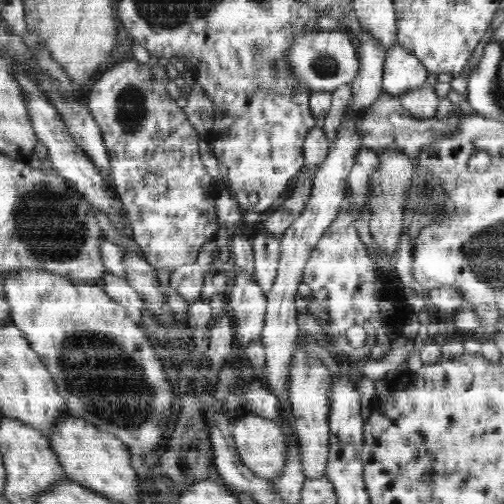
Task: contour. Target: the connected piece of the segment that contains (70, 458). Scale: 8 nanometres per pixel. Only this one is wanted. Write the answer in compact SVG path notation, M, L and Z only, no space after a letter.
M66 413L57 420L48 437L65 477L70 481L114 502L138 502L138 476L130 466L130 454L113 434L102 432L89 422Z

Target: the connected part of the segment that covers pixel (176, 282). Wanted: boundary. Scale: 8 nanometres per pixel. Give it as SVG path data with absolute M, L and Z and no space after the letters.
M198 263L183 264L172 272L169 286L176 289L186 303L192 305L202 296L204 276L205 269L202 269Z

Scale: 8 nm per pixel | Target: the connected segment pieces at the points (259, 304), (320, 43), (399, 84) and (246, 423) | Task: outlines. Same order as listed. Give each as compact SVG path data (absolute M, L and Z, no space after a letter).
M234 272L233 284L227 291L226 301L232 309L235 343L240 349L261 341L266 318L266 296L255 277Z
M344 30L314 31L300 35L289 48L288 61L290 69L294 70L294 78L308 84L312 92L332 92L342 84L352 84L359 70L356 43Z
M397 41L390 46L386 54L382 78L384 93L400 97L408 90L426 84L428 76L425 65L408 48L402 48Z
M247 413L232 424L231 433L242 462L258 478L277 479L284 472L288 463L288 440L276 421Z

